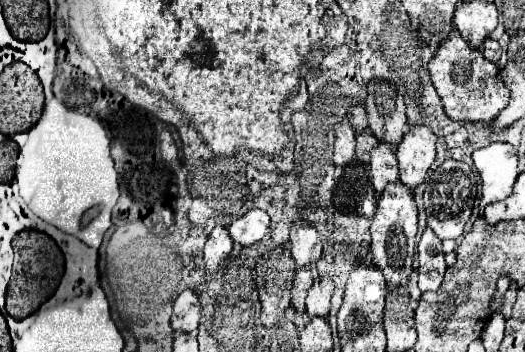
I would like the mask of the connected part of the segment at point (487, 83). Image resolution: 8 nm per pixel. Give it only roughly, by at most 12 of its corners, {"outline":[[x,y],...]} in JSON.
{"outline":[[457,29],[429,61],[453,121],[487,123],[509,103],[499,69]]}

